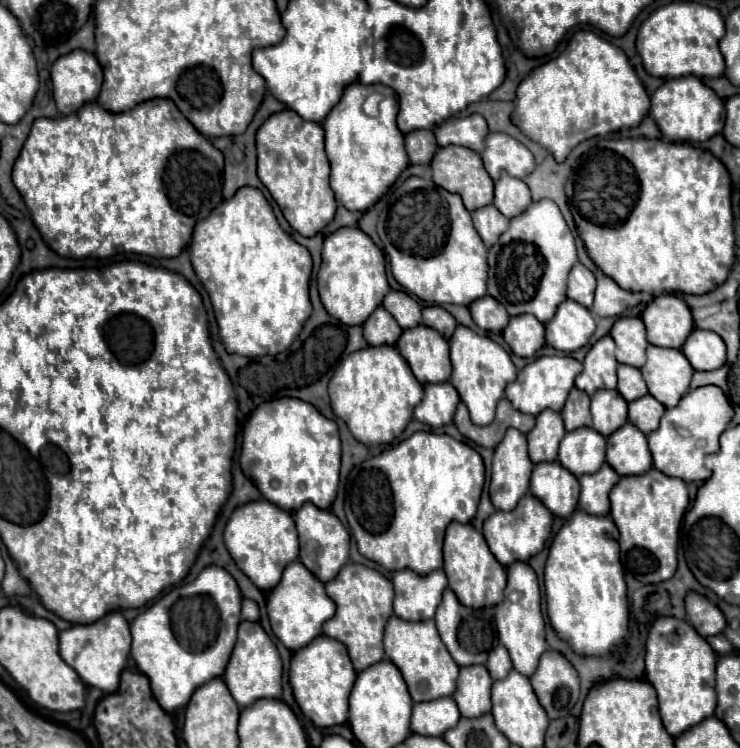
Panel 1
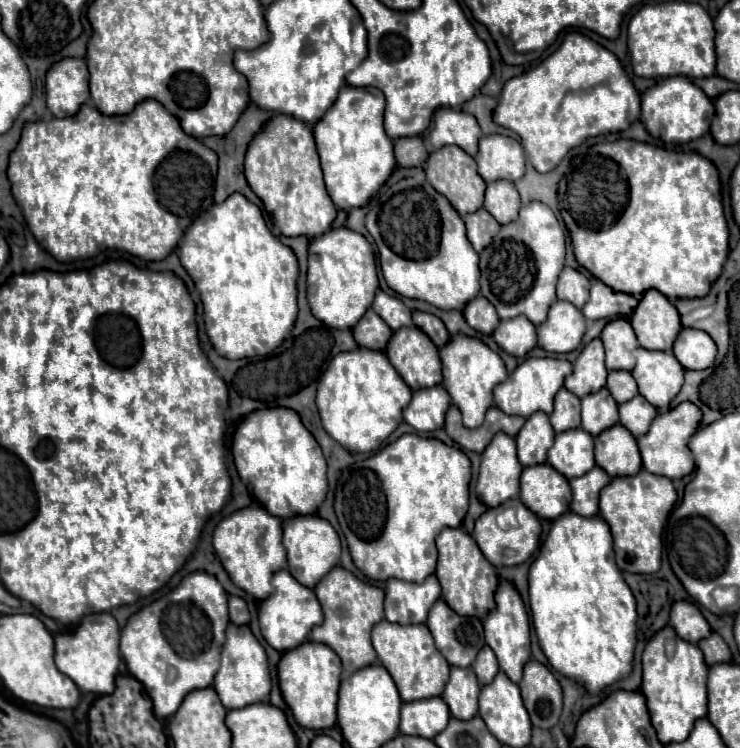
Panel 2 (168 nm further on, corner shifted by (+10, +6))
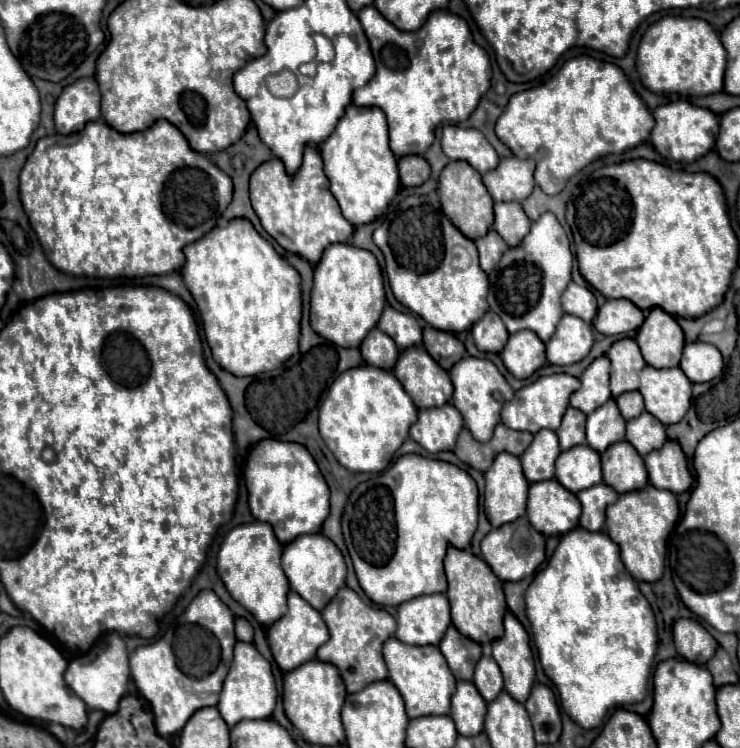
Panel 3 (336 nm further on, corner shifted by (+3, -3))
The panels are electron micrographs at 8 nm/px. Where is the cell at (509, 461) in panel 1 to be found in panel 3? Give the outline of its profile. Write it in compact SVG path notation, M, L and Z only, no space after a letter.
M499 453L485 471L485 515L493 527L525 515L529 481L523 477L519 457Z

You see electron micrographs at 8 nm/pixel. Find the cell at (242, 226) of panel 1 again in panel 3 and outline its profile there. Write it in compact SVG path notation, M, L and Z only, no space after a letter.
M231 219L225 227L215 227L211 233L183 249L185 265L181 277L191 291L201 313L207 343L213 359L233 375L257 375L271 371L293 357L299 347L299 321L301 321L301 275L291 267L273 245L263 239L251 221Z

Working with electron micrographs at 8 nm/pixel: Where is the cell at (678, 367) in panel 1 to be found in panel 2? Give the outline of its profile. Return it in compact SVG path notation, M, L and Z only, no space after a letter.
M636 348L632 376L640 394L658 410L668 408L684 384L684 368L672 352L648 352Z

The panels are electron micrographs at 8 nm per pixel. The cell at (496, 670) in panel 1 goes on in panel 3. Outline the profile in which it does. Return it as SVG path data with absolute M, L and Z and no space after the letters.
M481 657L475 667L473 683L477 685L481 697L489 703L503 691L503 677L499 671L499 665L493 657Z

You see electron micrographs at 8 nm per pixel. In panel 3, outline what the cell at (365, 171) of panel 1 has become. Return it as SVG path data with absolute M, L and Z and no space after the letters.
M349 105L335 131L319 145L329 191L337 199L343 217L359 227L377 219L399 191L397 159L387 139L387 119L379 107Z

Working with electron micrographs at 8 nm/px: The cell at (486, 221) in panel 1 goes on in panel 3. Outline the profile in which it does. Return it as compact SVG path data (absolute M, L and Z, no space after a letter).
M489 229L487 235L475 239L475 245L479 249L481 269L485 273L491 273L493 267L499 263L499 257L503 255L503 251L507 249L507 243L499 237L499 233L495 233L495 229Z

